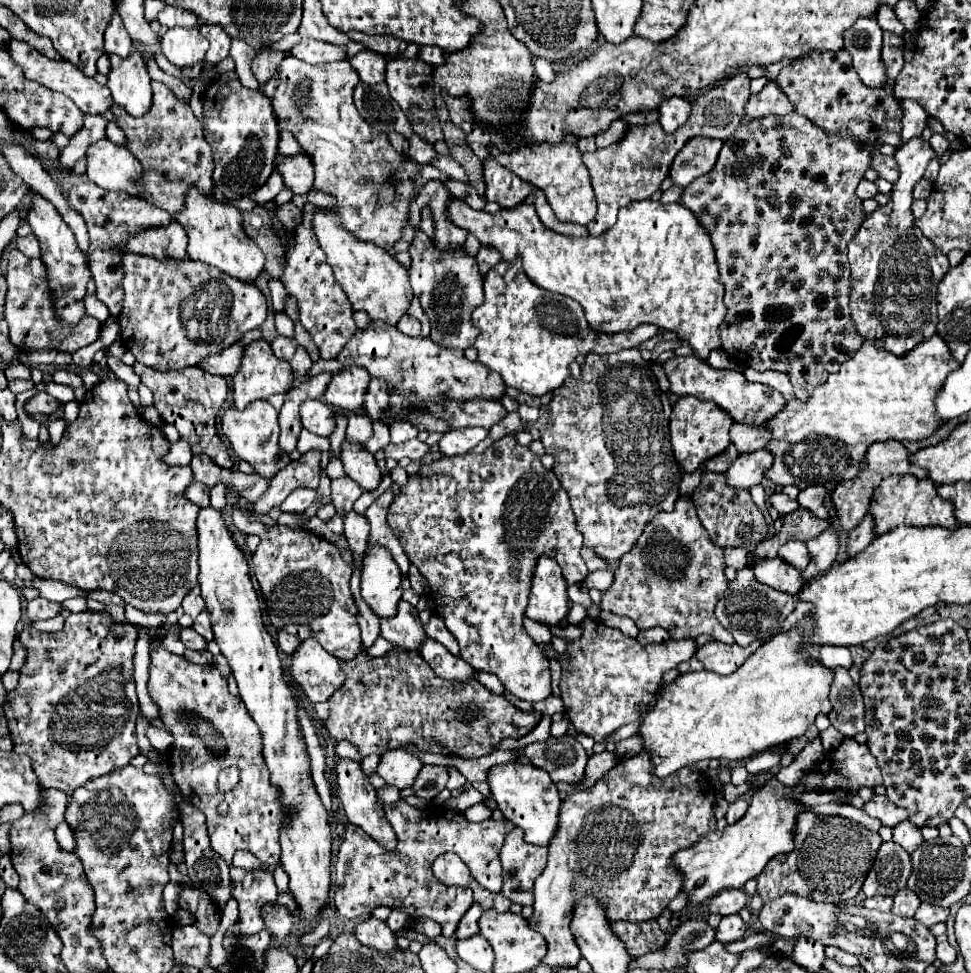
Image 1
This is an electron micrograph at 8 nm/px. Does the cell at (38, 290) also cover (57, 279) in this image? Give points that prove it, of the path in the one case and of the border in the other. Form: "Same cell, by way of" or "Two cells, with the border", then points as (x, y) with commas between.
Two cells, with the border (40, 258), (46, 268), (48, 289), (51, 293), (52, 307), (55, 309), (56, 317), (63, 324), (76, 326), (87, 316)

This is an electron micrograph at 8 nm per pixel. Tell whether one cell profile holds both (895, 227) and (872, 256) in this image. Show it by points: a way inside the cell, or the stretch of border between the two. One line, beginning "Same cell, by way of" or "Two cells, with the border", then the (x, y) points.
Same cell, by way of (877, 239)

